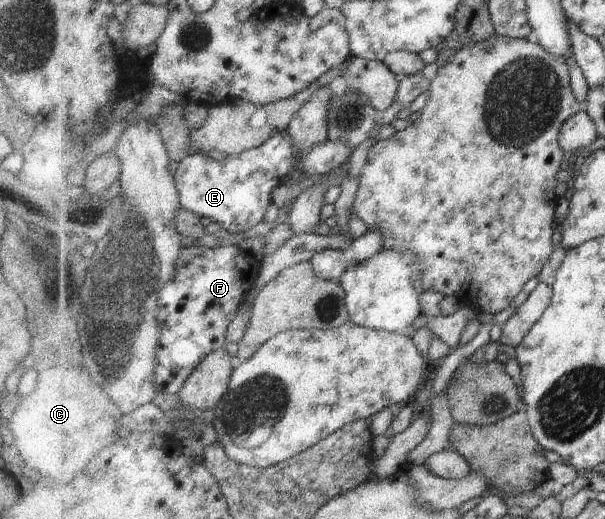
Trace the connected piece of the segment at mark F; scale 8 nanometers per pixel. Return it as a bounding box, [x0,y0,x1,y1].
[154,245,261,394]

